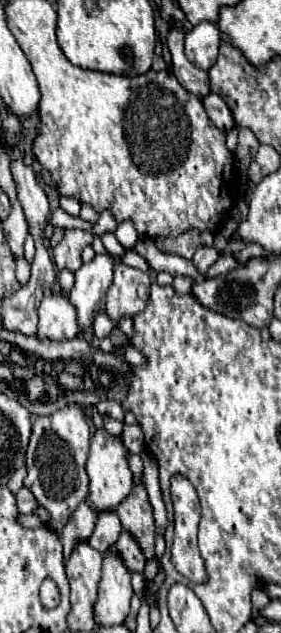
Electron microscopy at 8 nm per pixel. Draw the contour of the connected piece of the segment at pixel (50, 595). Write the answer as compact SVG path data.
M45 579L40 587L40 600L45 609L55 608L60 601L60 592L54 581Z

